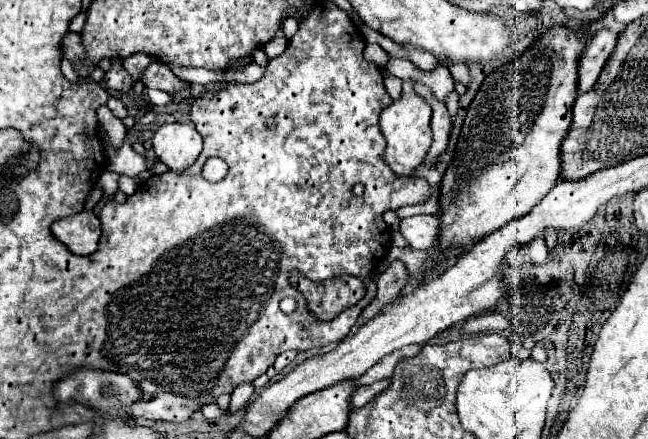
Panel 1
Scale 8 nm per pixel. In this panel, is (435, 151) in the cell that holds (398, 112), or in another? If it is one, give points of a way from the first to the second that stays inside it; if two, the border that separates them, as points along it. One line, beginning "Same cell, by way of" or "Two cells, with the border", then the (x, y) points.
Two cells, with the border (415, 91), (419, 97), (422, 97), (429, 103), (432, 109), (430, 126), (433, 132), (433, 144), (429, 149), (427, 158), (424, 160), (424, 164)

